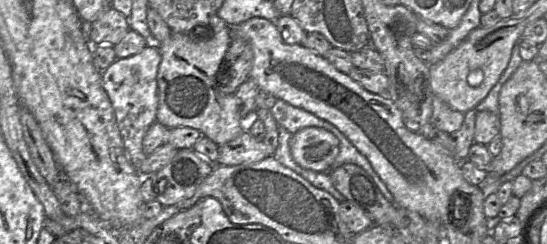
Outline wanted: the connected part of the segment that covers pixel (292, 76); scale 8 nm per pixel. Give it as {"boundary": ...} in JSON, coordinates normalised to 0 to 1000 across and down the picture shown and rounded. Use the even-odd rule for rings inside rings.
{"boundary":[[[463,70],[433,102],[422,102],[420,160],[428,156],[444,160],[459,184],[463,262],[455,320],[470,344],[473,365],[616,520],[675,656],[718,799],[724,844],[766,873],[779,910],[804,910],[815,922],[824,902],[828,803],[835,791],[859,799],[868,783],[870,762],[859,754],[846,721],[843,660],[773,553],[748,533],[737,496],[733,455],[707,389],[671,373],[636,303],[616,287],[596,238],[552,180],[525,180],[516,160],[503,86]]]}

